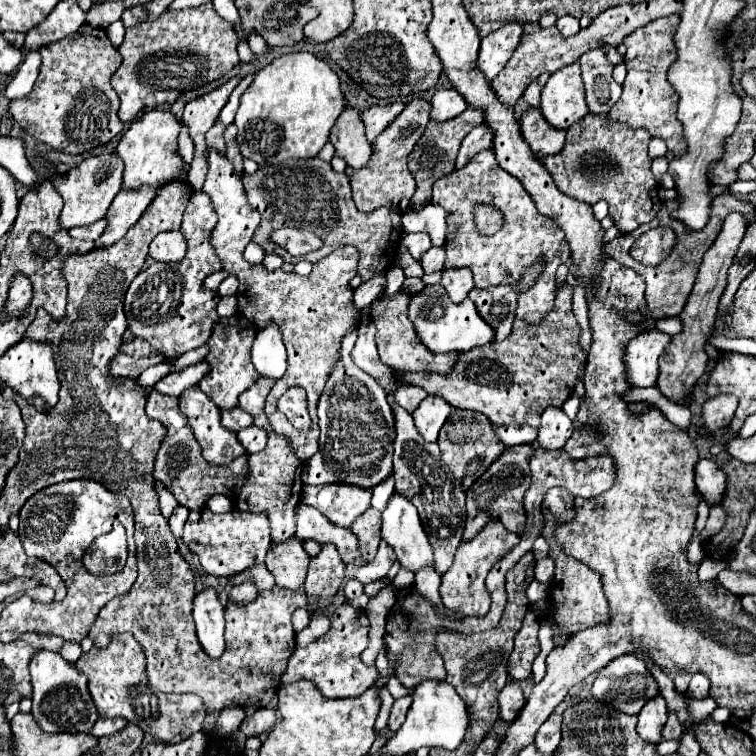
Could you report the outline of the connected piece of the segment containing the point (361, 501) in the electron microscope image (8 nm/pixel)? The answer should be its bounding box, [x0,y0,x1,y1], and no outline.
[302,484,372,526]

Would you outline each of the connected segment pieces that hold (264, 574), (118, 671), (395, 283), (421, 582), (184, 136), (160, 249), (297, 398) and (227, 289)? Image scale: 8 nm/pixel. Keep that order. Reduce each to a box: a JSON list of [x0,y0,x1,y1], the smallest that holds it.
[[230,564,274,590],[76,634,206,744],[384,264,405,297],[414,564,444,608],[178,122,194,164],[150,232,186,262],[278,386,310,432],[218,274,238,296]]

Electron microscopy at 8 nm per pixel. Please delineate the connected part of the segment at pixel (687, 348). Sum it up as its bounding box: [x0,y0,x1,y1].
[656,212,748,402]

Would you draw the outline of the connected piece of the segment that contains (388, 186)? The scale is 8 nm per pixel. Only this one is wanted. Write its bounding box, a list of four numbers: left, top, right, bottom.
[350,100,430,214]

